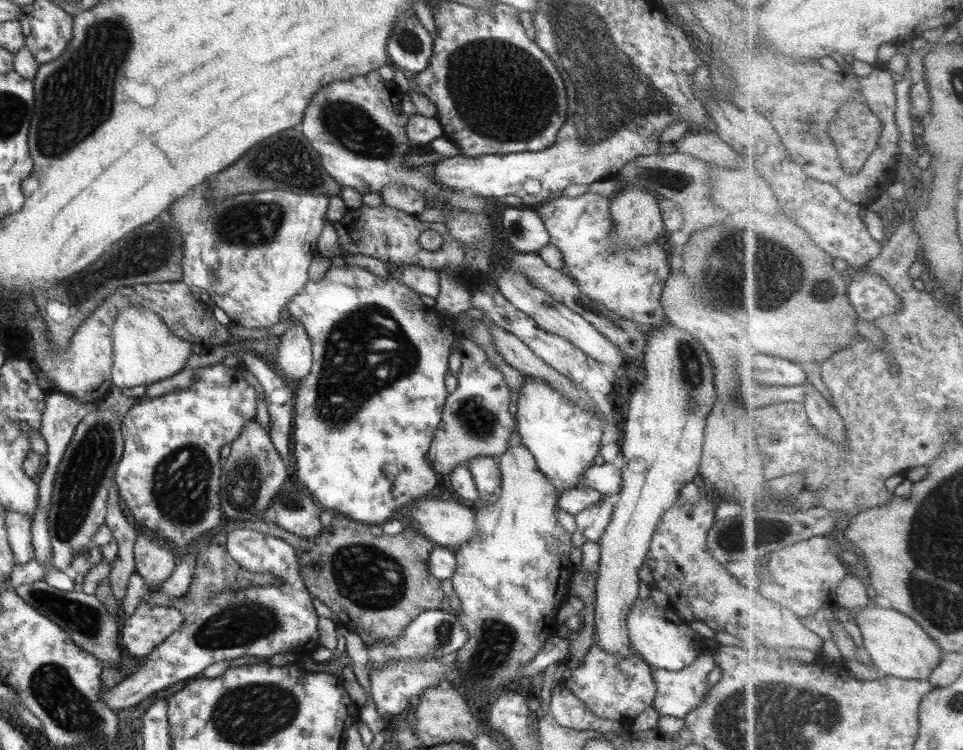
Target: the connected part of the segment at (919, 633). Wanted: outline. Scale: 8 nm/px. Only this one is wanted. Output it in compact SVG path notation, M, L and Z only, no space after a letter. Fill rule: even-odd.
M871 603L857 614L856 620L864 637L865 648L885 676L929 680L934 671L941 666L946 650L918 620L905 612Z

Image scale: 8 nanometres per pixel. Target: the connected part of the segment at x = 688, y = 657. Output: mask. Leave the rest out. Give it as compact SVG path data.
M650 597L634 600L626 616L626 626L628 638L635 652L642 655L644 661L650 666L656 666L659 669L678 672L690 666L699 657L696 648L704 650L706 638L696 633L683 617L676 618L672 610L666 612L665 607L656 606Z

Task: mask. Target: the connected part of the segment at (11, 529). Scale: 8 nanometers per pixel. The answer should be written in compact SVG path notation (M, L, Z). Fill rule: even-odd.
M7 511L5 516L9 546L15 556L15 561L26 564L34 560L34 549L31 543L30 527L32 518L20 512Z

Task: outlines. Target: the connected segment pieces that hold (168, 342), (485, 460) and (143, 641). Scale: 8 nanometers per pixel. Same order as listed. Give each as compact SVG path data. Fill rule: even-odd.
M124 306L114 317L111 331L113 345L113 385L123 388L148 386L166 379L186 367L191 352L191 344L173 334L161 317L142 306Z
M480 455L470 459L467 467L472 473L478 494L484 499L496 493L501 484L501 472L499 471L492 455Z
M143 600L134 613L121 619L122 646L136 657L148 656L156 646L169 637L180 625L182 614L170 606L152 606Z

